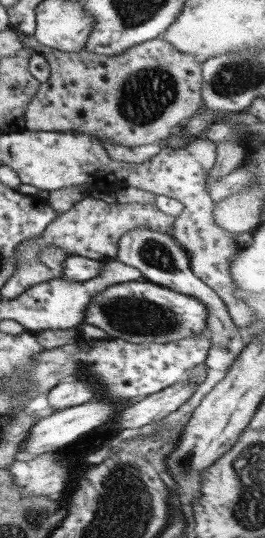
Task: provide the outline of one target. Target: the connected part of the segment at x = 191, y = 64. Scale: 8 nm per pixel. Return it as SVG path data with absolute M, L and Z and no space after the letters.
M33 35L22 38L22 41L25 45L30 46L36 55L43 56L49 64L49 70L51 70L51 79L47 79L47 82L39 84L40 87L37 89L35 97L27 105L27 111L25 111L24 115L26 130L37 132L83 132L84 134L90 134L93 138L101 141L102 144L103 140L108 140L108 142L120 144L121 146L135 147L153 143L160 144L177 131L179 125L191 118L191 116L195 116L196 112L199 112L203 108L201 94L201 86L203 84L202 70L196 57L194 55L185 55L183 52L179 53L173 45L159 38L143 42L135 47L131 47L131 49L127 49L127 51L119 55L113 55L113 57L89 52L85 48L77 53L60 52L59 50L39 44L39 41Z

